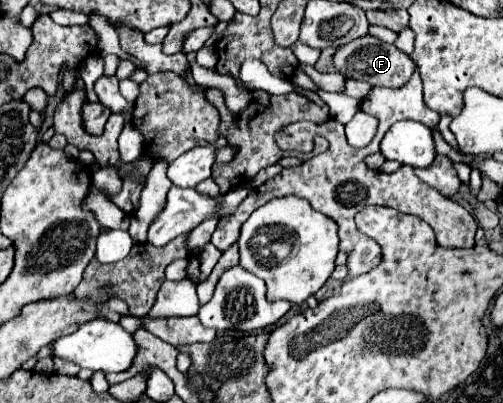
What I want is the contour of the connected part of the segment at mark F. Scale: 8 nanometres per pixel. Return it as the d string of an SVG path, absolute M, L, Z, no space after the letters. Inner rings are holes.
M364 35L362 39L350 41L348 45L342 45L340 49L336 49L334 67L338 73L346 75L348 79L368 81L370 85L378 85L378 87L402 87L414 71L414 61L410 59L410 55L400 53L396 45L384 43L374 35Z

